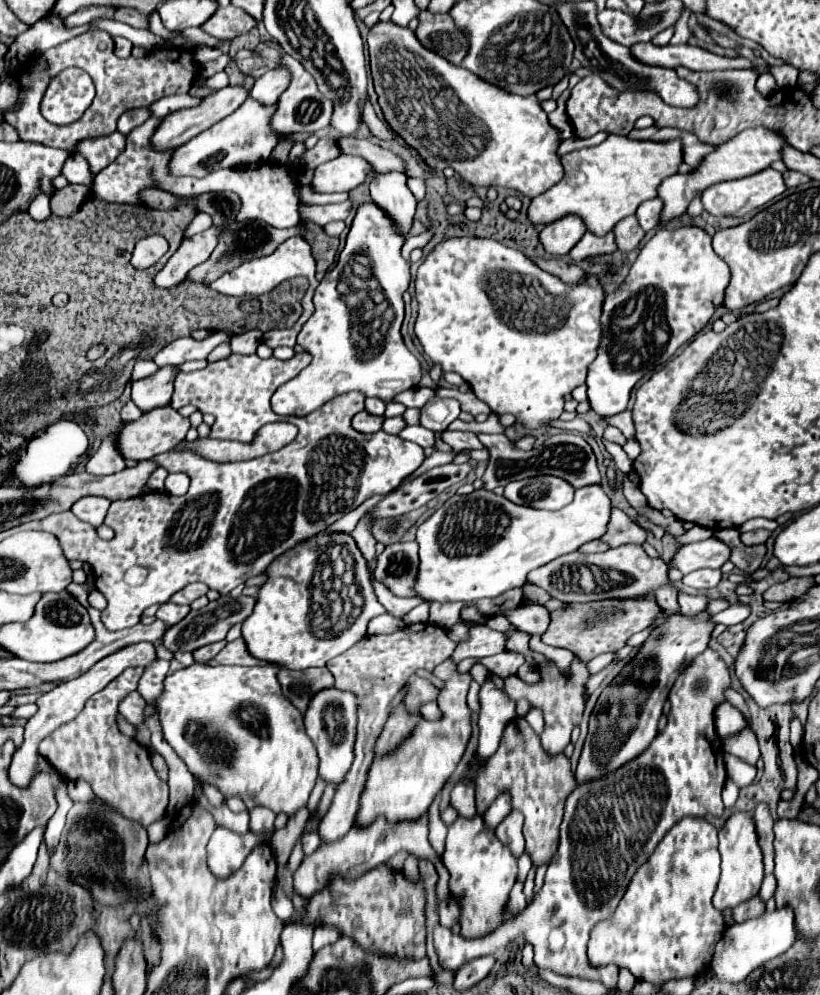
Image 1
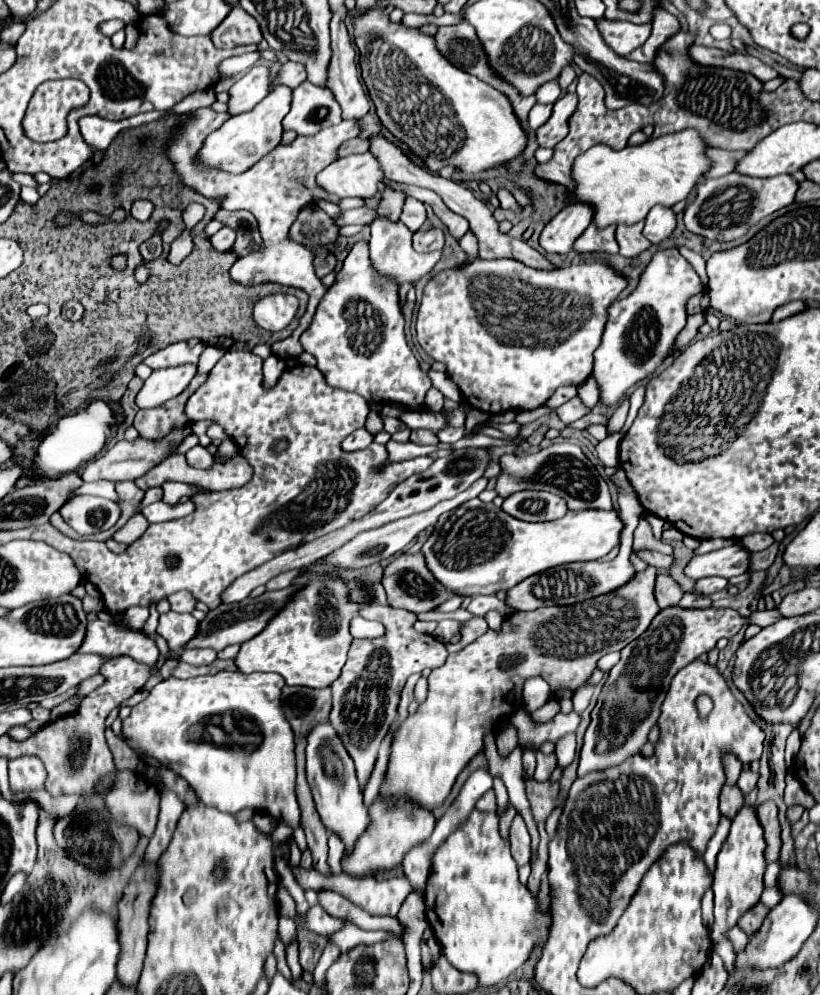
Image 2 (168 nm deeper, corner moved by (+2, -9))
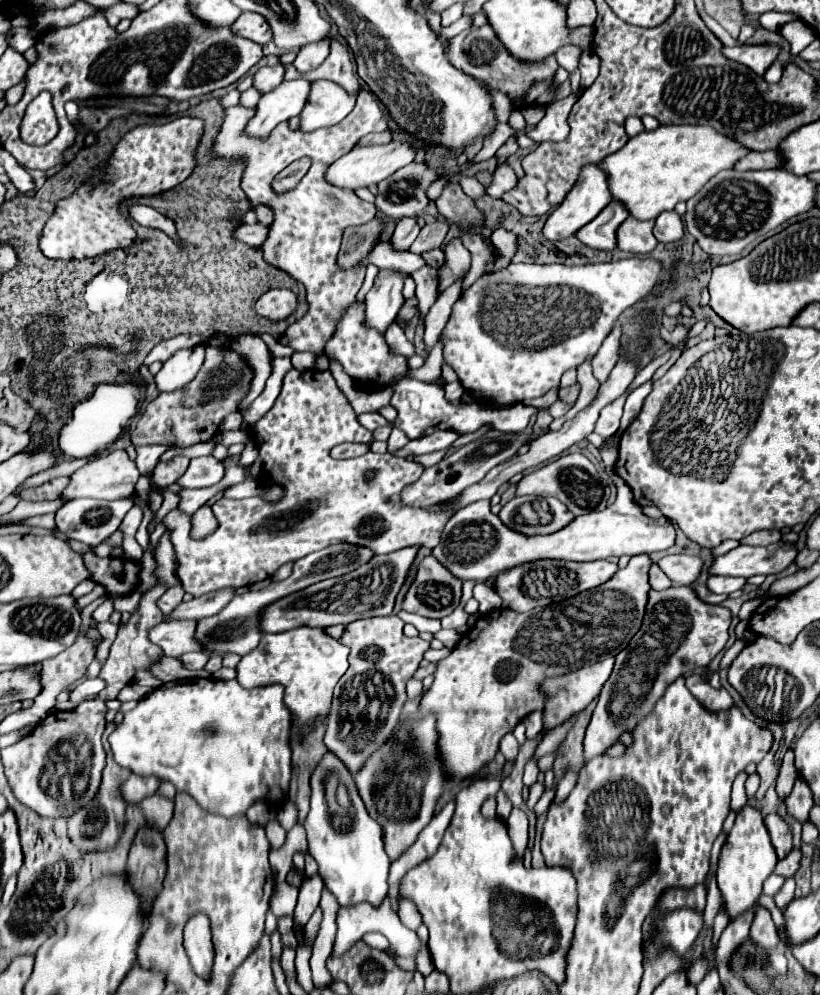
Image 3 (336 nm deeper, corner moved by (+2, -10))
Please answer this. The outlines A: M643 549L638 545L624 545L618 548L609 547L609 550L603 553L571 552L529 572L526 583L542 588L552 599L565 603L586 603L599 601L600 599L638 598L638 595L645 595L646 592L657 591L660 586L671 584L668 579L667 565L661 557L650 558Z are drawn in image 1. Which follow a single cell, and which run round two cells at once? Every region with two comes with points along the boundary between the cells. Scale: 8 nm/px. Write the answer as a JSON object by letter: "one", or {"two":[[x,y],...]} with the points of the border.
{"A":"one"}

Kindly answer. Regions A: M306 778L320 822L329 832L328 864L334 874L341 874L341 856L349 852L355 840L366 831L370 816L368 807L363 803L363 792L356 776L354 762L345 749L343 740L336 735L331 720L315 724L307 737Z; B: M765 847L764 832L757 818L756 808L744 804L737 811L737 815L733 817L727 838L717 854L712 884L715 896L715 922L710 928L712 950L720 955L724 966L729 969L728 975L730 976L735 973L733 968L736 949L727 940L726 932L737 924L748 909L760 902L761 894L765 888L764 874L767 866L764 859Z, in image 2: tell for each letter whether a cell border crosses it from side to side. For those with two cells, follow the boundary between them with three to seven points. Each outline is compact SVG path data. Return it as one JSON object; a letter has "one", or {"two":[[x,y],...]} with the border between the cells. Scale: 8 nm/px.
{"A":{"two":[[329,833],[333,832],[336,835],[343,844],[345,852]]},"B":"one"}

